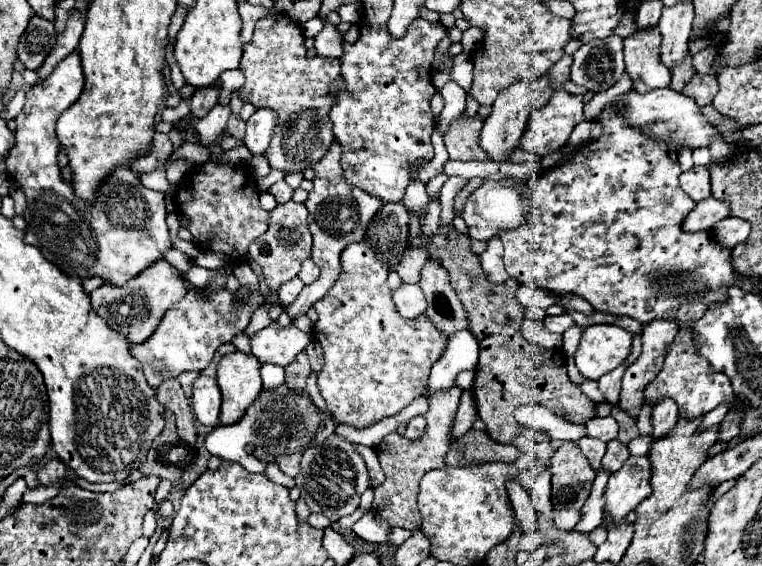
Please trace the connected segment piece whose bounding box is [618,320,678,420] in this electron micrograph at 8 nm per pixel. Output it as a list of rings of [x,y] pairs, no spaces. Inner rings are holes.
[[[654,320],[650,324],[644,326],[642,330],[642,354],[636,360],[636,364],[632,364],[630,368],[626,368],[624,378],[622,378],[622,390],[620,390],[620,402],[618,406],[630,416],[630,418],[638,418],[640,408],[644,404],[644,388],[656,378],[656,374],[660,372],[662,364],[664,364],[664,356],[668,352],[668,346],[672,344],[674,336],[678,332],[678,326],[672,320]]]

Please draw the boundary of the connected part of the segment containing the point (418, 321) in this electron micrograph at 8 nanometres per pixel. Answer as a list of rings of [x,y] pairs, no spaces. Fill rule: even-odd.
[[[364,242],[350,244],[340,254],[342,272],[324,300],[314,304],[318,322],[314,338],[324,348],[324,370],[318,390],[328,402],[336,422],[368,428],[382,418],[398,414],[414,398],[422,396],[432,364],[444,354],[448,336],[432,326],[422,314],[406,320],[398,314],[386,284],[388,270]]]

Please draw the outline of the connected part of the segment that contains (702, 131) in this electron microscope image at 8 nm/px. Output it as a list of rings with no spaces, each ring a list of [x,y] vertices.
[[[670,88],[652,90],[646,94],[638,94],[638,92],[630,90],[628,94],[624,94],[624,98],[626,98],[624,118],[628,122],[632,122],[640,130],[644,130],[648,136],[656,136],[656,138],[664,140],[666,144],[674,144],[676,148],[680,144],[688,144],[692,150],[696,150],[702,146],[710,146],[714,136],[720,136],[718,128],[704,118],[704,114],[700,112],[698,104],[692,98],[688,98],[680,92],[674,92]]]

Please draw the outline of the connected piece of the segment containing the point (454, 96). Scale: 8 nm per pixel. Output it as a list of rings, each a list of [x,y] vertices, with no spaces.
[[[446,82],[444,84],[444,88],[440,90],[440,94],[444,96],[444,110],[442,110],[442,114],[440,114],[440,130],[442,130],[442,134],[448,130],[448,126],[450,126],[450,122],[452,120],[456,120],[456,116],[460,116],[462,114],[462,110],[464,110],[464,106],[466,106],[466,92],[456,84],[456,82]]]

